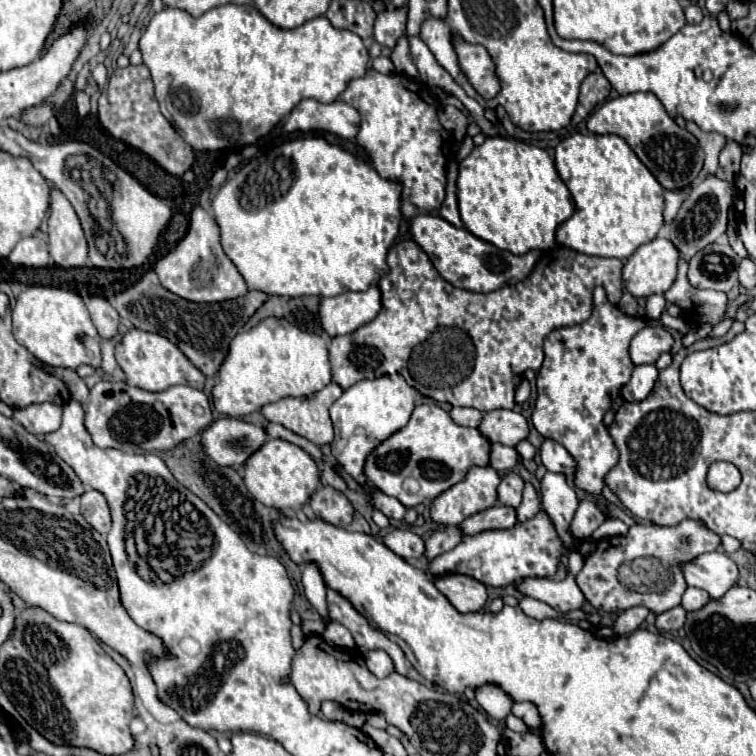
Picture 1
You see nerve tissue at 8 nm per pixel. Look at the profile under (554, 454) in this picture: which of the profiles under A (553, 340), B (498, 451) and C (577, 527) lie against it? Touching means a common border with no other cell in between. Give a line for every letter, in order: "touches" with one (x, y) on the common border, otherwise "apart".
A: touches (567, 451)
B: apart
C: apart

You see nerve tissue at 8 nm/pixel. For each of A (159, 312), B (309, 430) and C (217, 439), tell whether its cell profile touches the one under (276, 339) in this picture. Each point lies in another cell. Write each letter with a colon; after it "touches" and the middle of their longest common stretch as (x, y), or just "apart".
A: touches (227, 351)
B: touches (296, 396)
C: touches (231, 417)

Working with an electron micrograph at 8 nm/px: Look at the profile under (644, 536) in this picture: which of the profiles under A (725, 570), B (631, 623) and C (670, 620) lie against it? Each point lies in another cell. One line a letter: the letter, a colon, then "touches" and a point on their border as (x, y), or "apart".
A: touches (691, 560)
B: touches (636, 605)
C: touches (669, 609)

